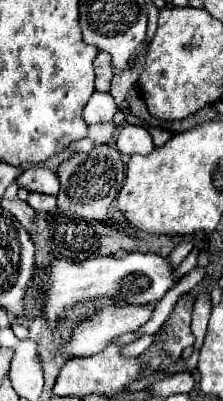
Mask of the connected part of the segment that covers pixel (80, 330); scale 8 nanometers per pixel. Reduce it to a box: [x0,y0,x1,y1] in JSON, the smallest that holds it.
[64,305,154,357]

